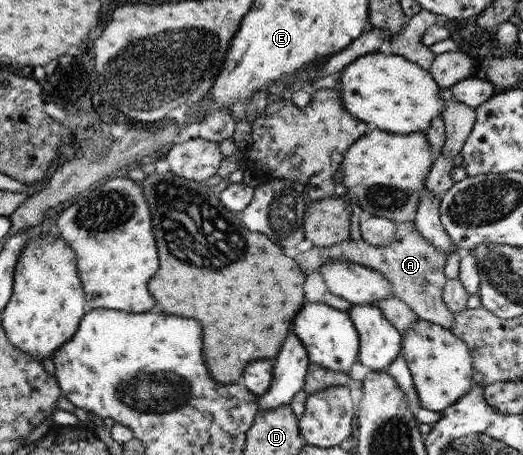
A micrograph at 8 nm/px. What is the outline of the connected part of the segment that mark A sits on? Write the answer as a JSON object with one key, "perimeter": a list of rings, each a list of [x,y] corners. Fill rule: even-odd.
{"perimeter":[[[394,221],[394,223],[397,227],[397,231],[395,231],[397,235],[395,235],[393,243],[389,243],[389,245],[379,247],[379,245],[370,245],[363,239],[355,242],[348,238],[346,241],[327,248],[314,246],[308,251],[297,254],[294,259],[306,276],[312,275],[329,259],[351,261],[375,269],[390,280],[392,296],[404,301],[420,317],[420,320],[428,321],[451,331],[454,326],[454,314],[450,312],[443,301],[443,288],[447,282],[447,278],[444,276],[444,265],[446,265],[448,255],[436,251],[436,248],[419,234],[414,221]]]}

